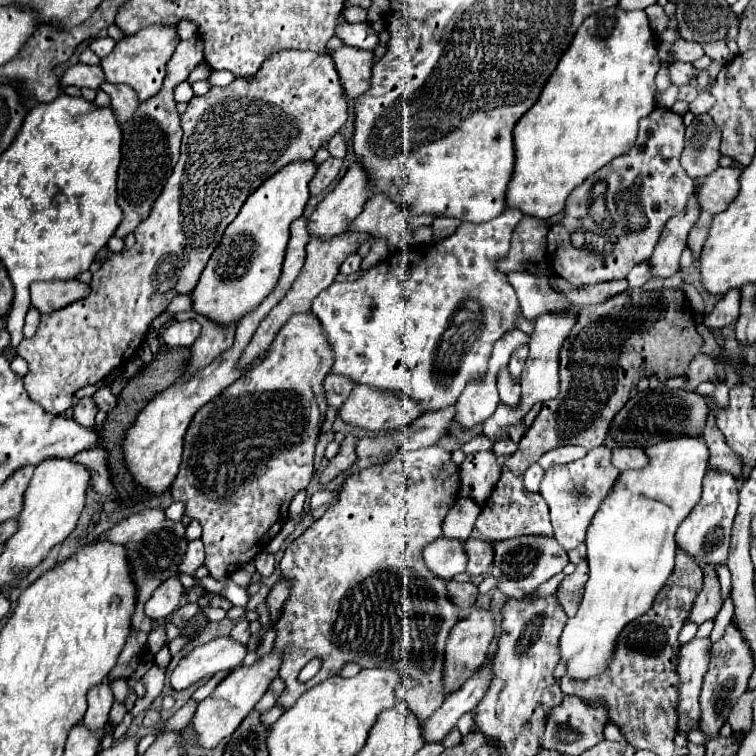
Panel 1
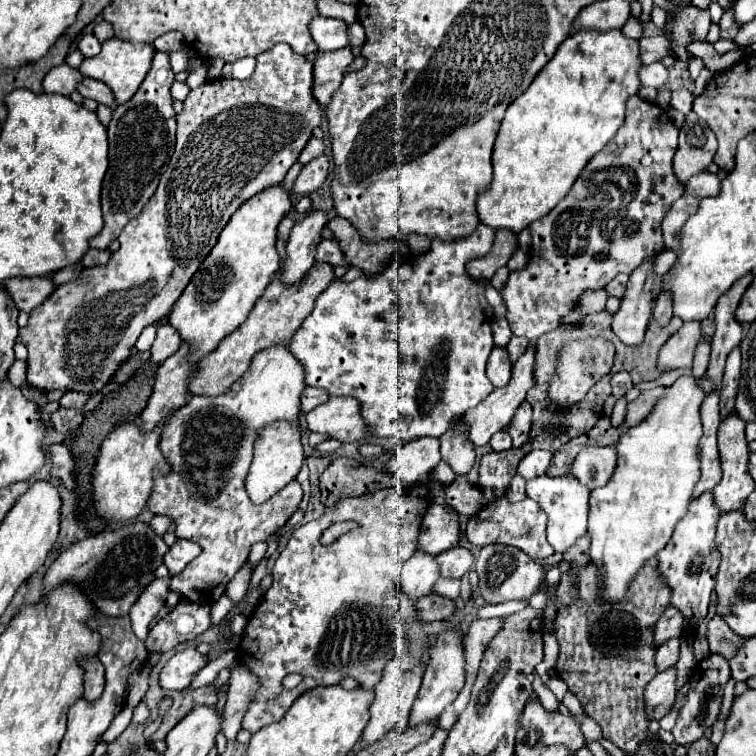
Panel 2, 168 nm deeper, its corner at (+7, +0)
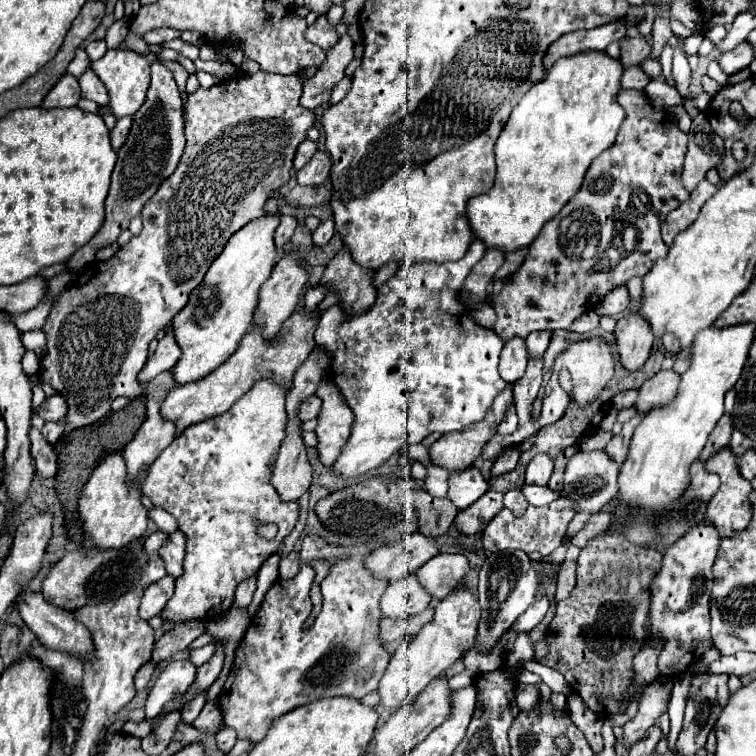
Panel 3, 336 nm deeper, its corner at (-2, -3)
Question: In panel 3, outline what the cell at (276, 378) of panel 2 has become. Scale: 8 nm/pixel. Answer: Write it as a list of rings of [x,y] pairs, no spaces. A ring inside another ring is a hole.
[[[259,380],[259,382],[255,382],[255,386],[253,386],[247,394],[243,394],[223,416],[213,416],[211,420],[203,420],[203,424],[193,424],[191,428],[187,428],[187,432],[177,434],[175,440],[163,450],[163,454],[159,454],[157,460],[151,464],[149,476],[147,476],[145,484],[143,484],[143,492],[145,492],[145,496],[153,502],[153,506],[163,508],[163,510],[167,510],[169,514],[173,514],[175,520],[177,520],[177,524],[179,524],[179,530],[187,536],[187,556],[185,556],[185,564],[183,564],[183,570],[185,570],[185,572],[175,580],[175,594],[173,594],[173,598],[167,602],[165,610],[161,612],[163,618],[169,618],[169,620],[173,620],[173,622],[179,622],[179,620],[213,620],[213,618],[223,616],[223,614],[231,608],[231,604],[233,604],[233,592],[235,592],[237,584],[239,584],[241,580],[245,580],[247,576],[251,576],[251,572],[257,574],[259,568],[261,568],[261,564],[263,564],[271,554],[275,554],[275,552],[281,548],[283,540],[285,540],[285,538],[289,536],[289,532],[295,528],[295,524],[297,524],[297,520],[299,520],[299,504],[297,504],[297,502],[283,502],[283,500],[279,500],[275,488],[267,482],[267,468],[271,466],[271,456],[277,452],[277,448],[279,448],[279,444],[281,444],[281,440],[283,440],[283,432],[285,432],[285,424],[287,424],[285,396],[287,396],[287,390],[283,388],[283,384],[275,384],[273,380]],[[255,520],[277,524],[277,526],[279,526],[277,536],[275,536],[273,540],[263,540],[263,538],[259,538],[259,536],[255,534]]]

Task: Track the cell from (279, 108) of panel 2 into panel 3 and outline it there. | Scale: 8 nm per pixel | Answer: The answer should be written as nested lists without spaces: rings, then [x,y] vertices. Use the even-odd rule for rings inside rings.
[[[255,72],[255,74],[239,74],[239,76],[233,76],[229,80],[223,80],[211,88],[199,88],[197,92],[193,92],[187,102],[185,102],[185,114],[187,114],[187,124],[185,124],[185,138],[187,138],[187,146],[185,146],[185,152],[181,156],[181,162],[175,170],[173,176],[169,176],[163,186],[157,190],[155,198],[151,202],[145,204],[143,208],[143,230],[139,236],[133,236],[125,246],[119,248],[119,252],[109,258],[107,262],[95,262],[87,268],[87,280],[85,280],[85,272],[81,272],[75,282],[71,284],[71,288],[67,288],[63,294],[57,296],[55,300],[55,306],[43,326],[43,332],[47,336],[47,352],[41,360],[41,368],[39,368],[39,378],[47,384],[51,384],[69,404],[69,412],[65,416],[65,422],[67,422],[67,428],[83,428],[83,426],[89,426],[97,420],[101,420],[109,408],[111,408],[111,402],[117,398],[117,396],[127,396],[127,398],[137,398],[143,394],[143,386],[137,382],[137,374],[139,370],[143,368],[145,360],[147,360],[147,348],[149,348],[149,342],[157,336],[159,330],[163,330],[177,312],[181,312],[187,304],[187,298],[191,294],[191,290],[195,286],[201,284],[205,272],[209,270],[209,266],[213,264],[213,260],[221,254],[221,250],[225,248],[227,240],[239,230],[243,228],[247,222],[259,218],[265,214],[265,202],[269,200],[269,194],[279,190],[283,184],[287,184],[289,176],[291,176],[291,170],[293,170],[293,158],[295,158],[295,152],[297,152],[297,146],[307,140],[307,130],[315,124],[315,114],[307,108],[303,108],[299,104],[299,98],[301,98],[301,92],[303,92],[303,84],[305,84],[305,78],[301,72],[295,72],[295,74],[269,74],[269,72]]]

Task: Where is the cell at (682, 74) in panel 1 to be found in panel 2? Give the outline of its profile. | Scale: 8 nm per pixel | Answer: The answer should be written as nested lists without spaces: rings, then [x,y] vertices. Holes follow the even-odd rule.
[[[662,63],[642,65],[638,71],[638,79],[642,85],[650,85],[654,89],[660,89],[668,81],[668,69]]]

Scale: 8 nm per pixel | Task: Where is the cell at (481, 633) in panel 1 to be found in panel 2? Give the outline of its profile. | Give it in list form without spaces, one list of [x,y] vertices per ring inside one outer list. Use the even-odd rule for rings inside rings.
[[[444,629],[438,633],[436,643],[432,645],[430,651],[430,663],[424,671],[422,687],[418,691],[418,697],[412,705],[408,727],[416,727],[422,723],[432,723],[438,721],[442,711],[458,697],[460,689],[464,687],[464,647],[462,647],[462,635],[456,633],[454,629]]]

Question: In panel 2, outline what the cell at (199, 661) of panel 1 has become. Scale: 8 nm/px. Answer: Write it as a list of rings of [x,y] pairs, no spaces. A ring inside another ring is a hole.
[[[196,649],[178,651],[162,667],[160,687],[164,691],[184,691],[204,665],[206,665],[206,657],[200,655]]]

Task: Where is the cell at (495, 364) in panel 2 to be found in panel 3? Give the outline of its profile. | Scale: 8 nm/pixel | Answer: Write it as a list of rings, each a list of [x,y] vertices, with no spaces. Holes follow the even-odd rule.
[[[515,338],[515,340],[505,342],[503,352],[501,352],[501,360],[499,360],[501,378],[509,384],[517,382],[525,374],[527,360],[529,360],[529,356],[525,350],[525,340]]]

